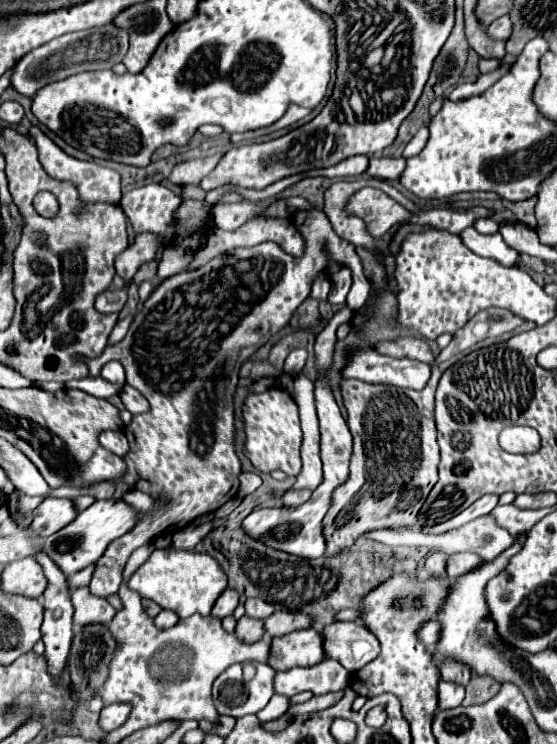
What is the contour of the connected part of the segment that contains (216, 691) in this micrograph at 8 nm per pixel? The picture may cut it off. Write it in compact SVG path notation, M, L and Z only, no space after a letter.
M236 663L216 677L212 683L212 699L220 715L238 719L266 707L274 695L272 677L276 671L266 663L254 663L254 667L256 673L252 679L244 679L244 663Z

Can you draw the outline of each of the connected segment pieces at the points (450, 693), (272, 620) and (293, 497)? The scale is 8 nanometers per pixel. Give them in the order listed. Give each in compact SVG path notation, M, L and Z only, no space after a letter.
M440 681L438 685L438 709L454 709L462 703L464 699L464 687L462 685L454 685L448 681Z
M274 613L264 621L264 629L270 639L288 635L304 627L310 627L310 617L306 617L304 613Z
M290 491L290 493L286 493L284 497L282 497L282 501L284 501L284 505L300 505L300 503L304 503L308 497L310 497L310 493L312 491Z

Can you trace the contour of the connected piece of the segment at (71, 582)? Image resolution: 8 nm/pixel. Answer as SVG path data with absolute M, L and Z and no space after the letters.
M94 564L89 565L86 569L77 572L75 575L68 579L68 585L71 587L71 590L77 589L79 587L86 587L88 581L90 581L90 575L93 574Z

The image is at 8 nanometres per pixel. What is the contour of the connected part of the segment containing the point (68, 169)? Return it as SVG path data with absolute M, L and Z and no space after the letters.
M42 131L38 135L34 135L34 141L36 141L36 147L38 147L38 157L40 157L40 163L44 167L44 171L58 179L58 181L70 181L76 185L78 189L78 195L80 195L80 201L82 203L114 203L122 197L120 193L120 175L114 171L114 169L108 169L108 167L102 167L94 161L78 161L70 155L66 155L50 137L46 137Z

